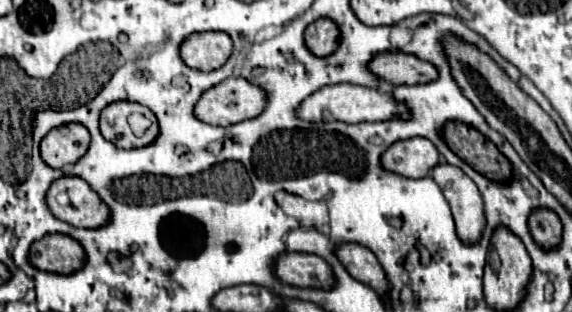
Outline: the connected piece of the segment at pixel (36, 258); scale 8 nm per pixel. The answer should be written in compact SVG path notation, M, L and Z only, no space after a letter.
M47 234L33 242L29 252L29 262L35 268L55 274L73 274L83 266L83 260L83 246L65 234Z

